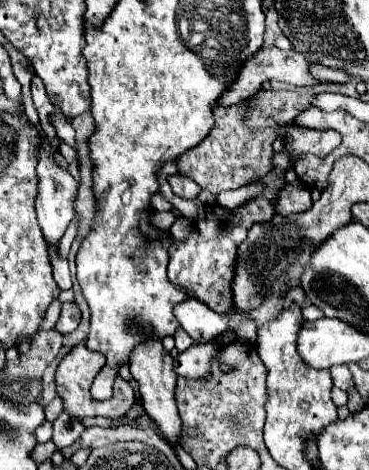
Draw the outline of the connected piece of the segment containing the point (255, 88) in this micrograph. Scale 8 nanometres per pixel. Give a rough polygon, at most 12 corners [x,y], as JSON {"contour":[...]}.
{"contour":[[259,48],[247,58],[219,106],[233,106],[281,80],[311,86],[297,50]]}

